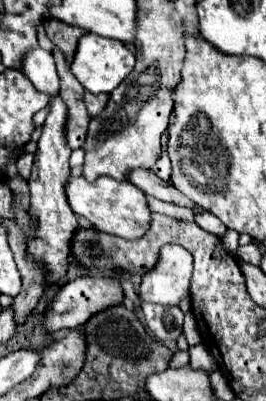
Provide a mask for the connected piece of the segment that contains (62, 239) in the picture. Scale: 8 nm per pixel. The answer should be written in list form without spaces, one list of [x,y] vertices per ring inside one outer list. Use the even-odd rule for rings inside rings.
[[[59,95],[49,97],[49,115],[43,123],[41,137],[37,141],[37,153],[33,163],[33,173],[29,179],[31,189],[31,211],[37,217],[37,231],[35,239],[29,243],[27,253],[43,261],[47,265],[47,273],[51,277],[51,283],[57,283],[67,273],[67,257],[69,257],[69,241],[73,237],[77,223],[75,213],[71,211],[67,197],[65,197],[65,185],[69,179],[69,155],[71,147],[67,145],[67,105],[63,105],[63,99]]]

